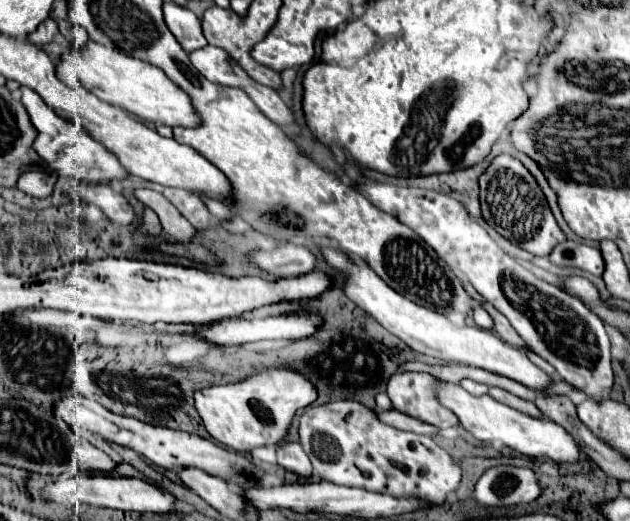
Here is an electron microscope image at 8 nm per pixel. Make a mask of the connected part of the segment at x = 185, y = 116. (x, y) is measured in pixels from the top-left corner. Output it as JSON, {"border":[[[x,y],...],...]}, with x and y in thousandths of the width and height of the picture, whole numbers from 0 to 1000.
{"border":[[[141,79],[141,90],[132,98],[113,98],[90,121],[90,144],[100,159],[113,159],[113,144],[119,140],[125,155],[157,190],[195,205],[198,213],[217,221],[221,228],[240,232],[246,240],[268,244],[316,244],[319,228],[303,198],[303,186],[281,167],[252,129],[221,117],[214,109],[202,109],[183,94],[163,90],[157,83]]]}

